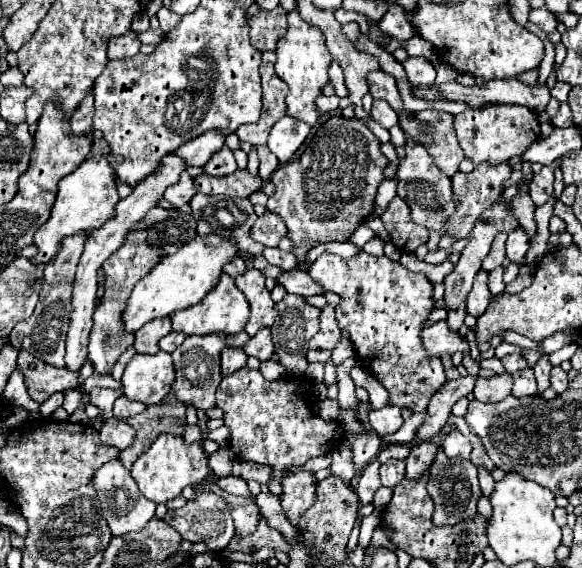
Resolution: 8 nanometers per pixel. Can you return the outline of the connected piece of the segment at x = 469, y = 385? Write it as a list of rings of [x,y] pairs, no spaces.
[[[467,375],[467,377],[459,377],[459,379],[453,379],[453,381],[447,381],[429,401],[427,405],[427,415],[425,415],[425,421],[423,425],[417,429],[415,433],[415,439],[413,443],[423,443],[423,441],[431,441],[435,439],[441,429],[445,427],[449,415],[451,415],[451,407],[457,399],[469,395],[473,391],[473,385],[475,385],[475,377],[473,375]]]

